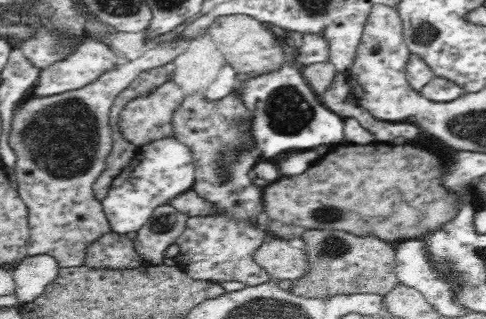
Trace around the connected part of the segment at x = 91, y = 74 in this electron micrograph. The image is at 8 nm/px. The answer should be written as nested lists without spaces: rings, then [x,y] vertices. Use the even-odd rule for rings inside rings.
[[[95,39],[85,41],[71,57],[39,70],[39,84],[34,88],[35,97],[50,97],[83,88],[99,78],[101,74],[113,69],[120,61],[111,49],[105,49],[105,44],[101,41]]]

